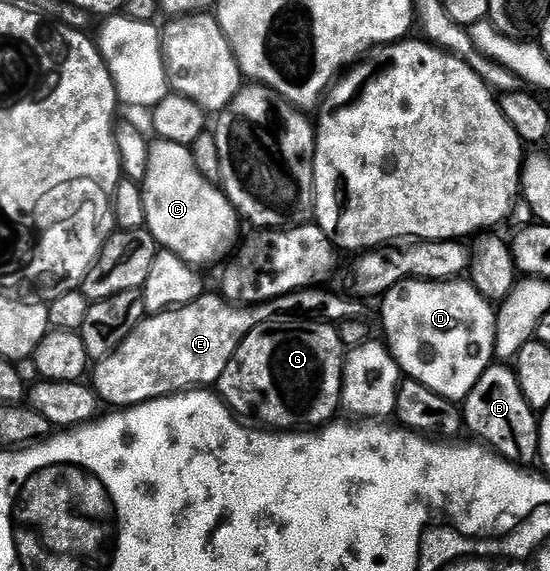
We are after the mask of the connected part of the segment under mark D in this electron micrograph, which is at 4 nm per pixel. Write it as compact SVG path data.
M408 278L405 282L396 284L390 290L381 295L382 298L382 330L386 333L385 345L389 346L390 354L398 361L398 367L402 369L407 378L415 378L424 388L432 388L440 396L444 396L450 402L461 403L476 388L476 380L484 376L484 372L495 361L494 341L496 340L496 320L498 315L495 307L487 298L477 290L468 280L451 280L448 282L423 282L420 278Z

